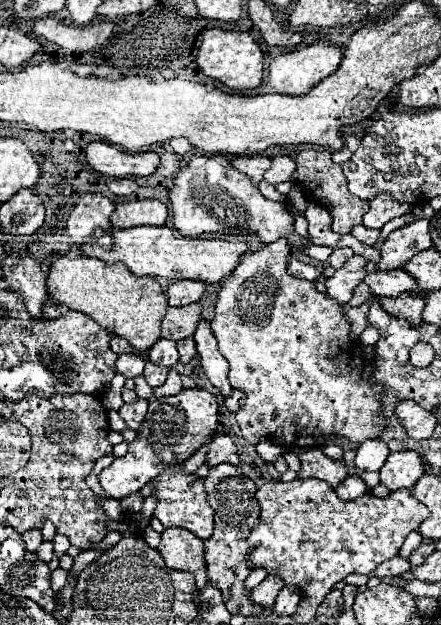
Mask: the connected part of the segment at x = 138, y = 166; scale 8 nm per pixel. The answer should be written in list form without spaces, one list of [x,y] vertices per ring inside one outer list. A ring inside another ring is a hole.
[[[92,142],[86,148],[88,164],[104,176],[150,176],[160,158],[156,152],[126,152],[106,142]]]

